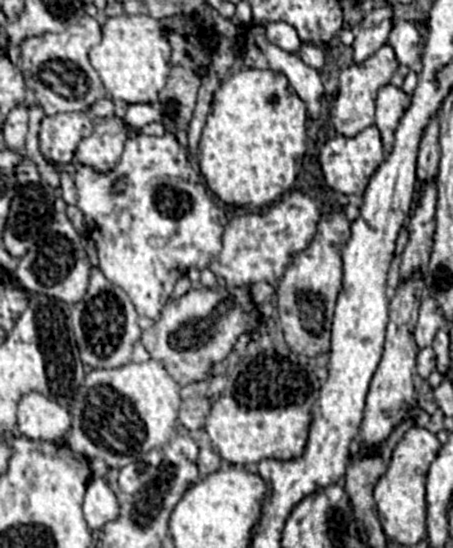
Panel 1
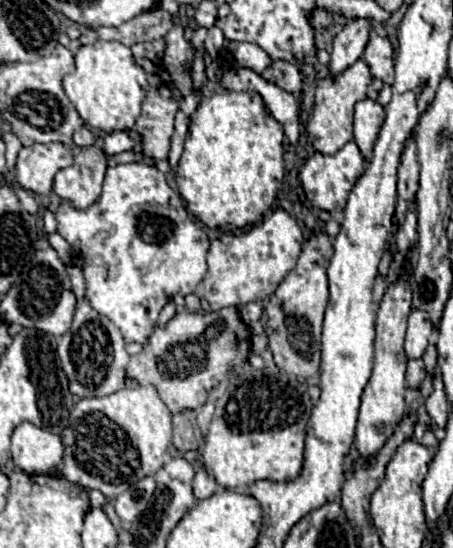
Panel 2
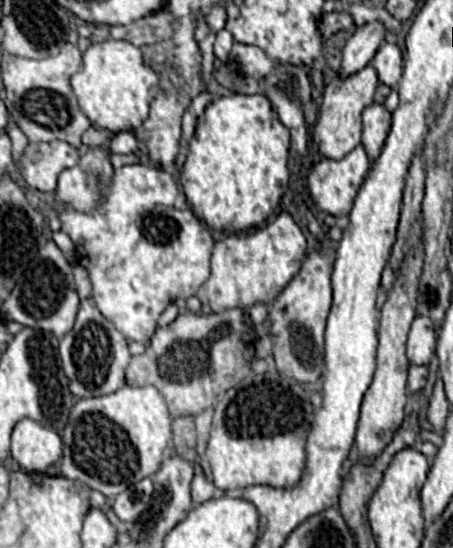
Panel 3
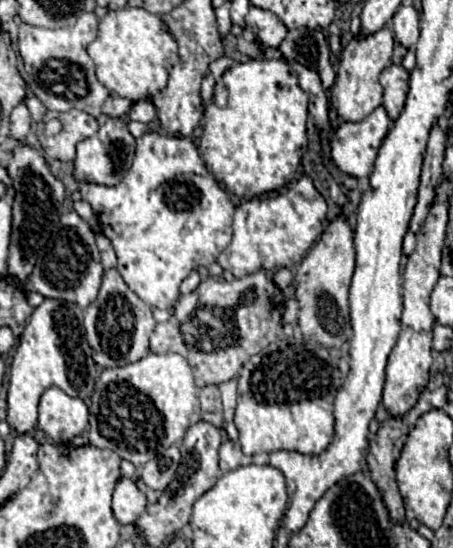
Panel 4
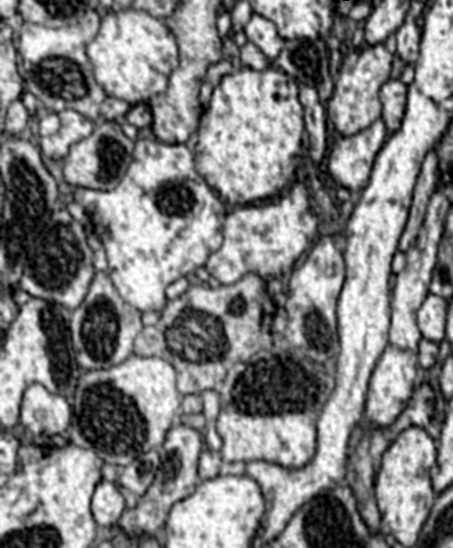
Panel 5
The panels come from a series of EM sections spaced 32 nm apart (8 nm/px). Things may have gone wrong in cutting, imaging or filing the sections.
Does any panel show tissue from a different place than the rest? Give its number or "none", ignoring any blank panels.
none

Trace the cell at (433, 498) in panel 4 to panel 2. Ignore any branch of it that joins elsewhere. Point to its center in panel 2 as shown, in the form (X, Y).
(397, 510)

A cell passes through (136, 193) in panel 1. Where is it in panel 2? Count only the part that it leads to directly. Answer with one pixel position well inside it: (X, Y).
(138, 248)

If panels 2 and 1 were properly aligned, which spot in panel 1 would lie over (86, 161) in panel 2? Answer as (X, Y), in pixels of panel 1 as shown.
(107, 132)

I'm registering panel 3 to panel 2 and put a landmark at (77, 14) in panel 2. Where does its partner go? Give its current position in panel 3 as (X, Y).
(87, 14)

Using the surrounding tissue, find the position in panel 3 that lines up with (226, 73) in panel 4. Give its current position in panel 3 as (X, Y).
(207, 107)

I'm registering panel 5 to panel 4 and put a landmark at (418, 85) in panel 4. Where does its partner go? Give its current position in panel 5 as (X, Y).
(416, 102)

